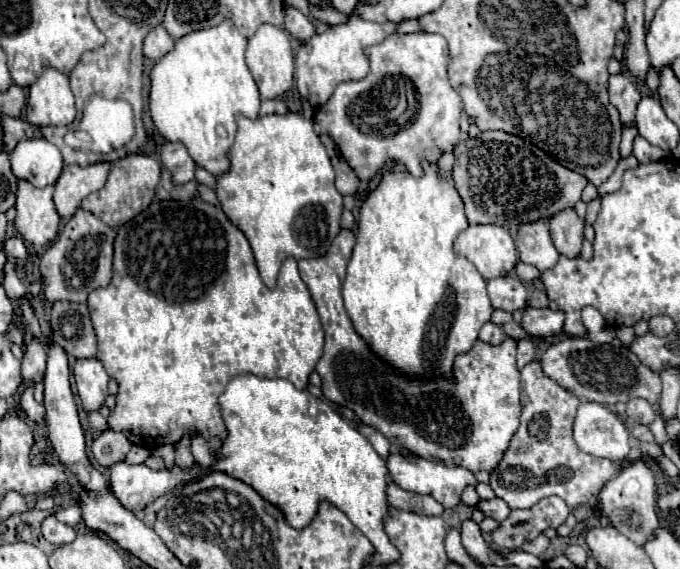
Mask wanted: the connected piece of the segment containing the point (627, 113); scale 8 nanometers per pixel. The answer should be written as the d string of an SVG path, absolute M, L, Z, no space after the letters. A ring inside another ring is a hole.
M616 74L610 76L610 86L608 86L608 94L610 94L610 102L618 108L620 112L620 120L624 124L634 120L636 114L636 106L640 102L640 92L636 88L636 84L624 76L624 74Z

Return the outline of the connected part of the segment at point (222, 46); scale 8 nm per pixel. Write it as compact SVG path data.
M224 20L218 26L204 28L190 32L188 36L182 36L174 50L168 52L164 58L160 58L152 72L150 72L150 114L152 120L158 128L158 132L170 140L170 142L182 142L190 156L212 172L214 176L222 174L228 170L228 148L234 142L234 118L236 114L258 118L258 108L260 108L260 94L256 88L256 82L244 62L244 52L246 52L246 38L240 34L240 30L230 22Z

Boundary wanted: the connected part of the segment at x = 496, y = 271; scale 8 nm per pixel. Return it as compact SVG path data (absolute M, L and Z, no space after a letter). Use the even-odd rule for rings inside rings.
M494 224L468 226L454 246L458 254L466 256L478 268L484 280L510 274L518 260L510 232Z

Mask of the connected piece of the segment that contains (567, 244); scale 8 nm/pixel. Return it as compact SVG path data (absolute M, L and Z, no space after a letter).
M570 208L552 216L548 224L552 228L552 242L556 250L566 258L578 258L584 242L584 220L580 220Z

